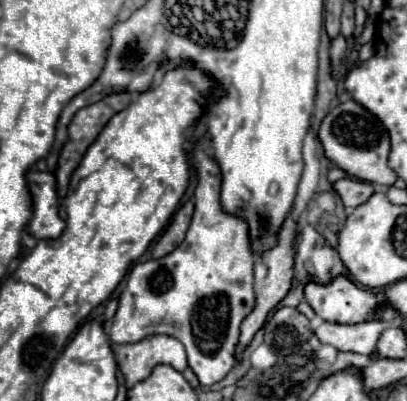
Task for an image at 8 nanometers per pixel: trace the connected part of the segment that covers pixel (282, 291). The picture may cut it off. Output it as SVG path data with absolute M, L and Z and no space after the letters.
M285 219L283 229L279 233L279 243L275 245L275 249L263 253L263 257L255 259L255 295L257 295L257 303L255 309L251 311L251 315L247 315L247 319L241 325L241 341L237 345L237 355L243 353L243 349L249 345L249 341L253 339L253 335L263 327L267 313L287 295L291 281L293 281L293 269L291 269L291 257L293 257L293 219Z

